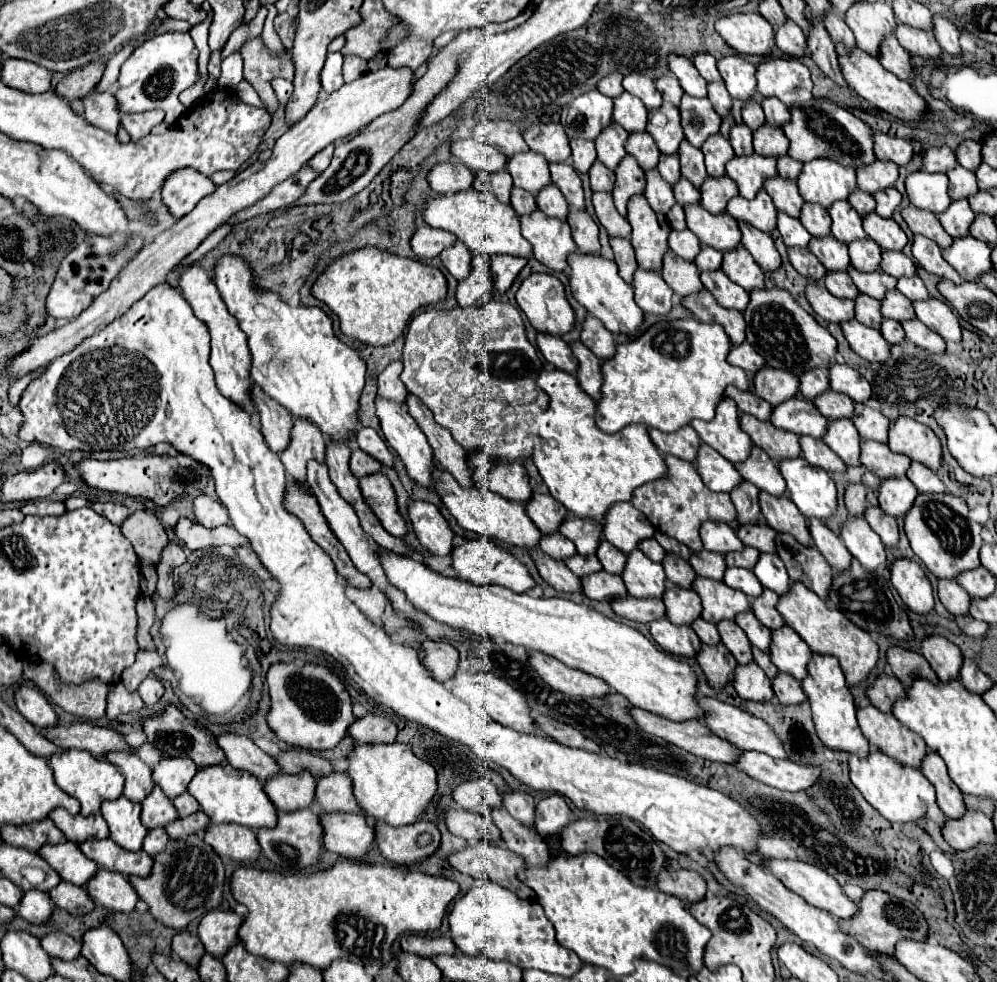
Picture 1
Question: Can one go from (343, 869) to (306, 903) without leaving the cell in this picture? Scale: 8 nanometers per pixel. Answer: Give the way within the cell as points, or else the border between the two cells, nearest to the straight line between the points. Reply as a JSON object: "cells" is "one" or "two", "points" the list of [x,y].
{"cells":"one","points":[[326,886]]}

